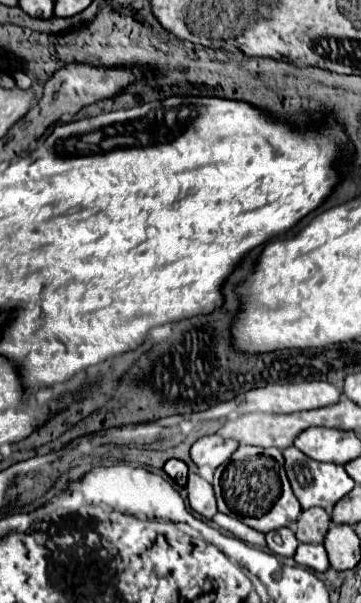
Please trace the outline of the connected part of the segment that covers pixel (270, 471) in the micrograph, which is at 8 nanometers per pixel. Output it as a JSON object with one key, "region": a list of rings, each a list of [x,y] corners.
{"region":[[[239,447],[231,455],[231,463],[227,461],[225,465],[221,465],[215,479],[219,481],[219,485],[215,487],[219,511],[261,533],[289,527],[301,515],[301,505],[291,491],[285,469],[279,467],[277,459],[271,457],[265,449]]]}

